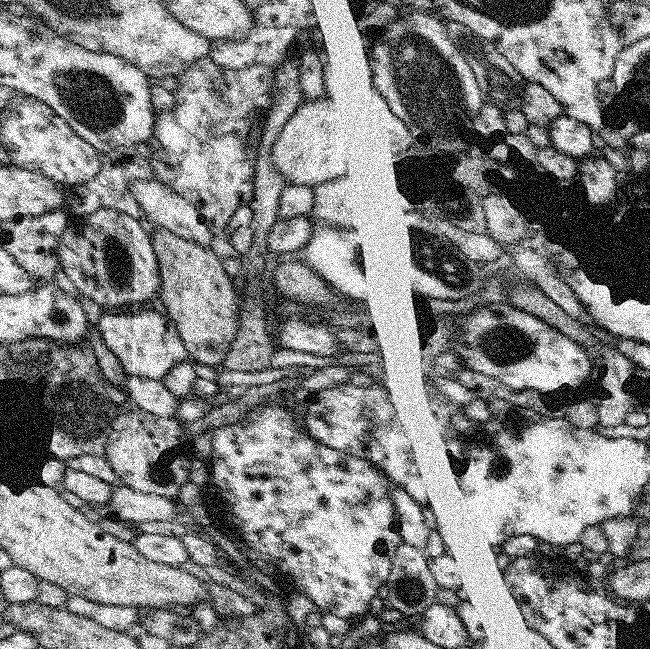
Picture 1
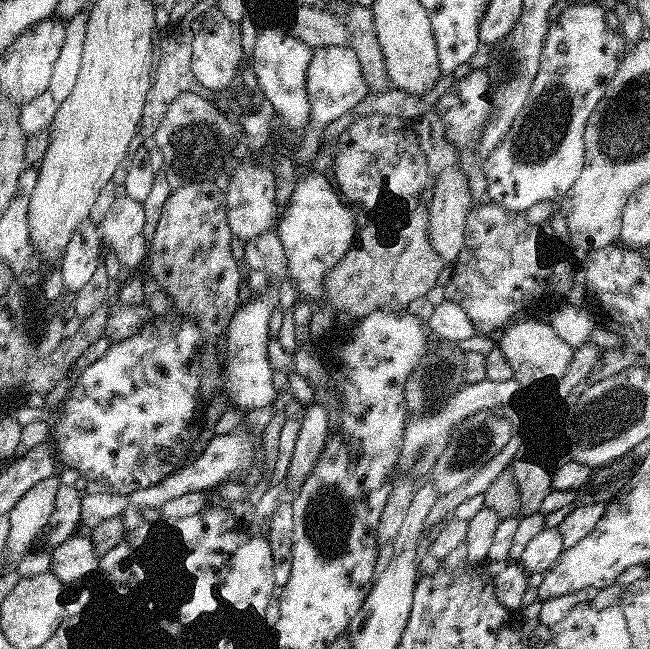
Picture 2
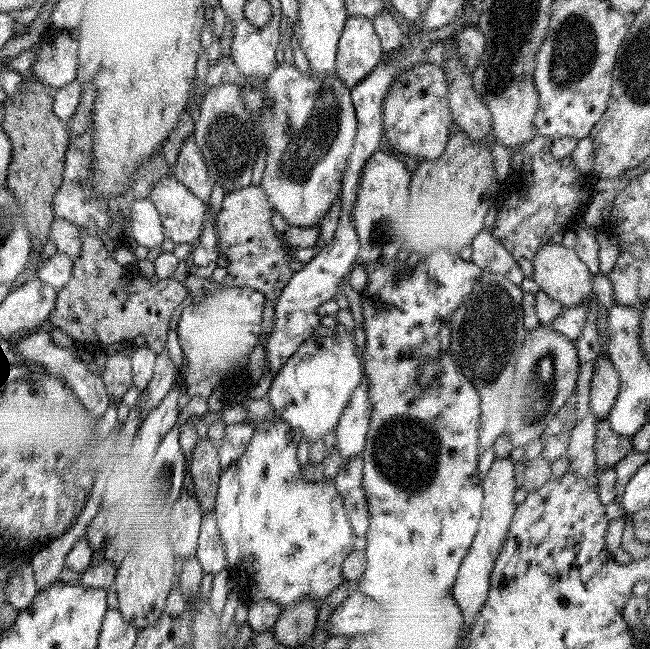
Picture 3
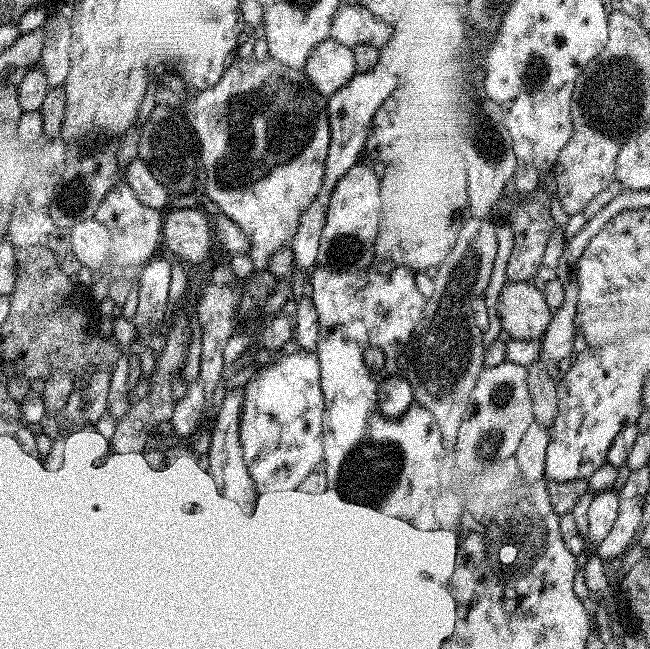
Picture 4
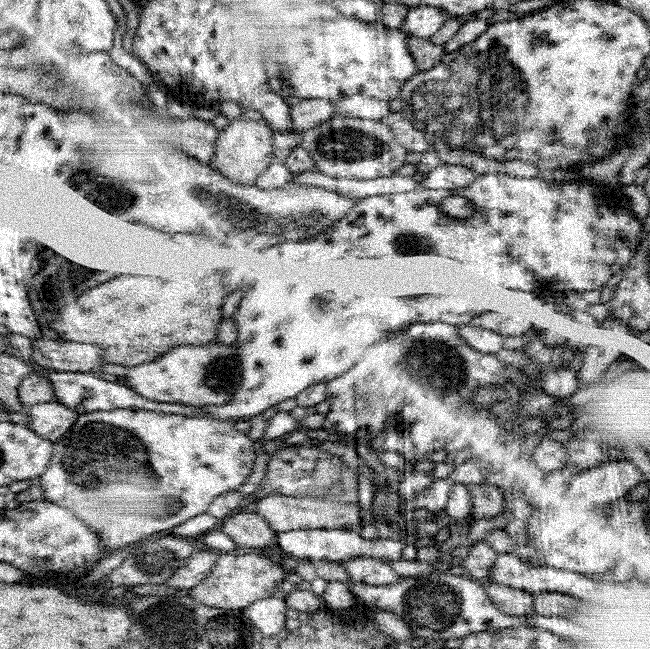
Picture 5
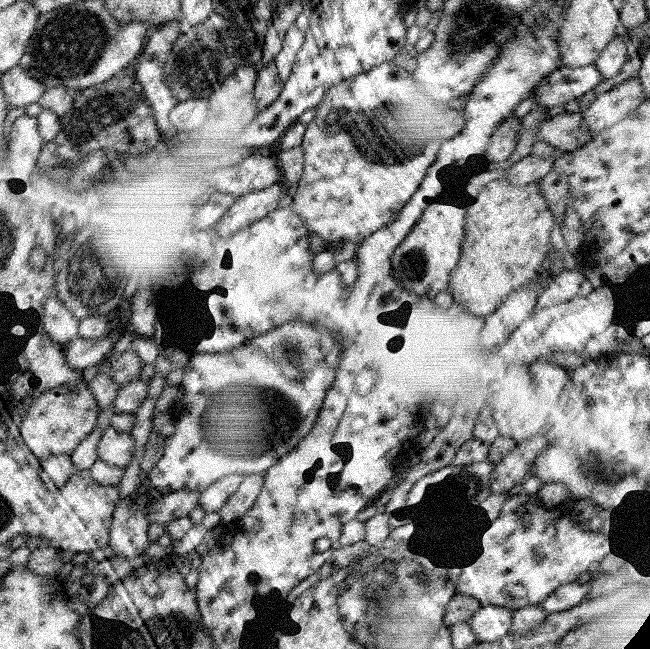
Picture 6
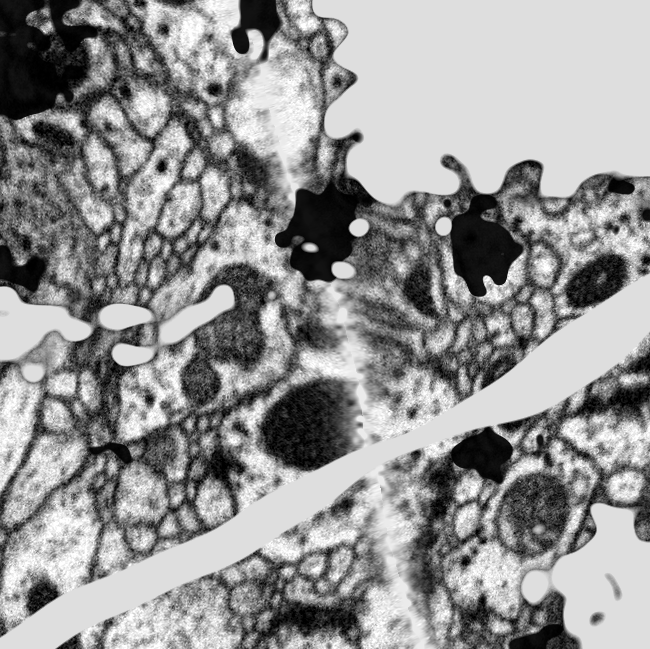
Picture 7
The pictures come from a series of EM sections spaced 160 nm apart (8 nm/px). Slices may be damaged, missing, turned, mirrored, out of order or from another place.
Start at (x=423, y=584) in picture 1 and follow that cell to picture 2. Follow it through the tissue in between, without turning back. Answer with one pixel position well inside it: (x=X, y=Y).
(x=97, y=507)

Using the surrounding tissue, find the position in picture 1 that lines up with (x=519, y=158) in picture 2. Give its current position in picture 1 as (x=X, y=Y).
(x=100, y=111)

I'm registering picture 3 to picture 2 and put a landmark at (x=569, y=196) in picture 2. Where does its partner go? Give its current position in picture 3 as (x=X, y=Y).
(x=598, y=132)

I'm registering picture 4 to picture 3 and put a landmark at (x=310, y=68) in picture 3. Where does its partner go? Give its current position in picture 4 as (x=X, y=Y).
(x=270, y=85)

